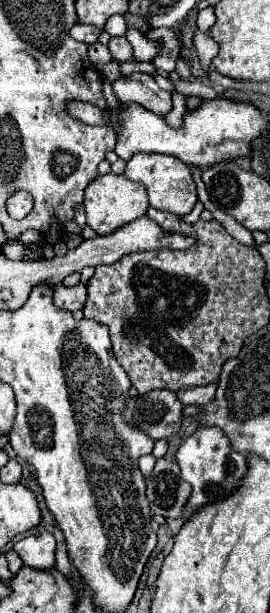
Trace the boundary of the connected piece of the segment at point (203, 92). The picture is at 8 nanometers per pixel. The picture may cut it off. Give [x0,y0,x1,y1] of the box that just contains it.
[174,79,218,98]

